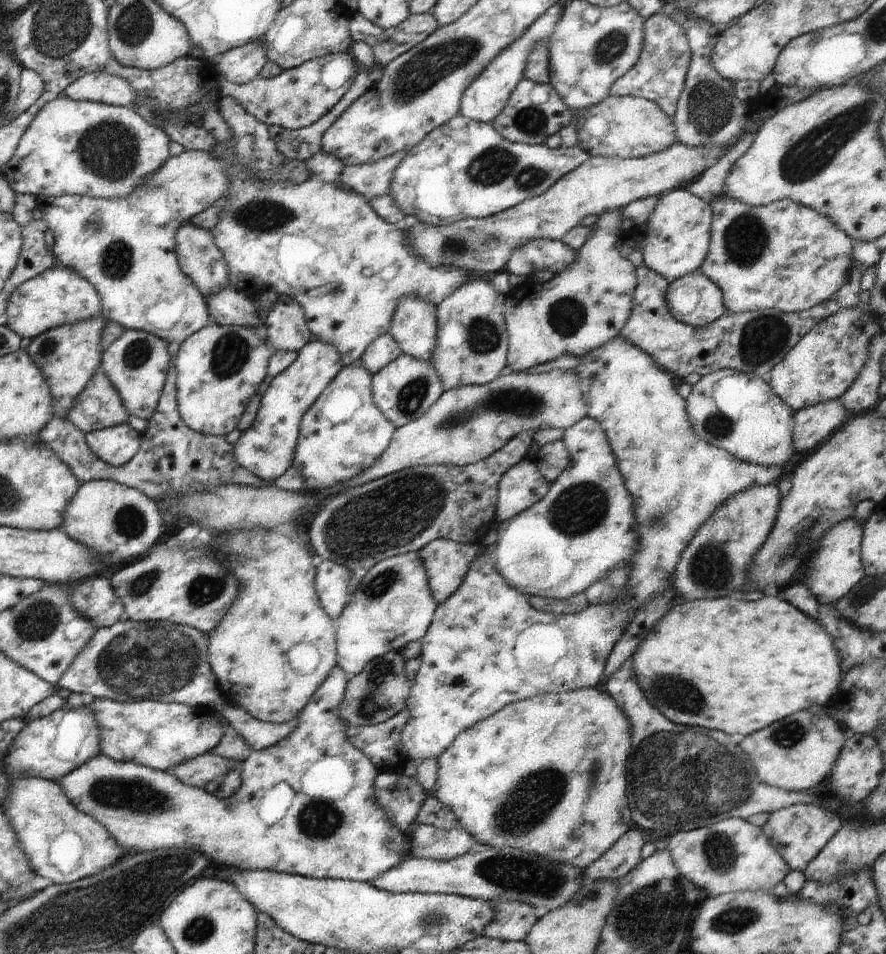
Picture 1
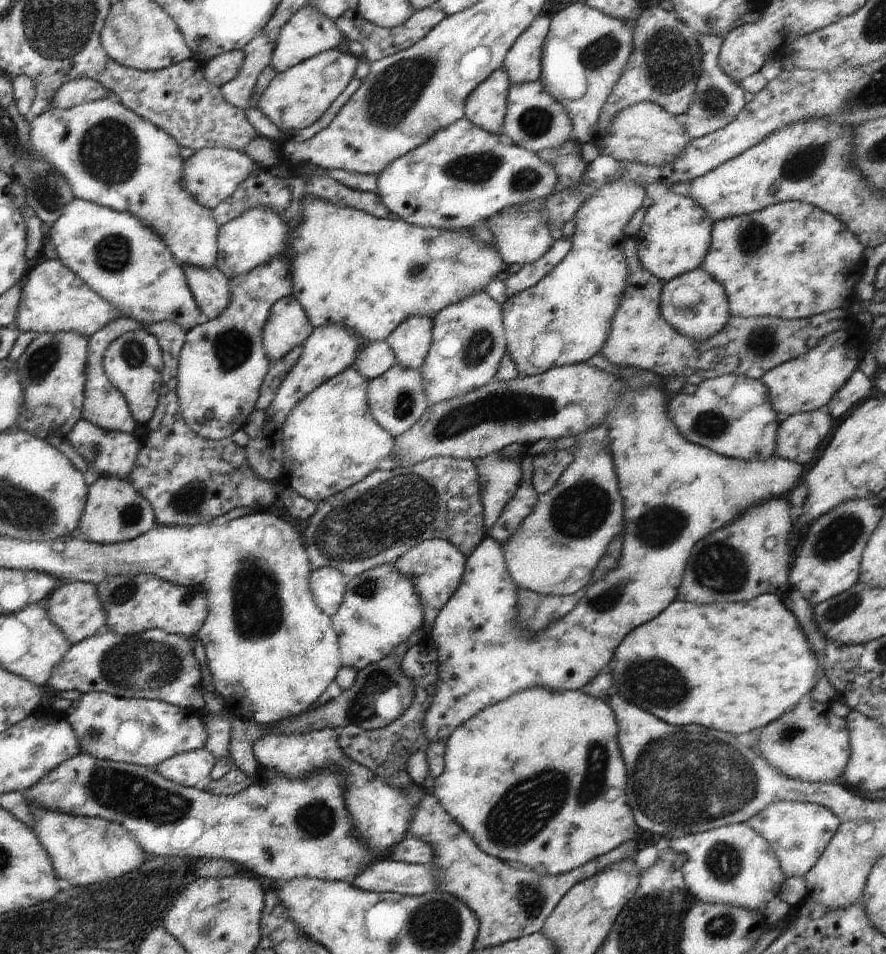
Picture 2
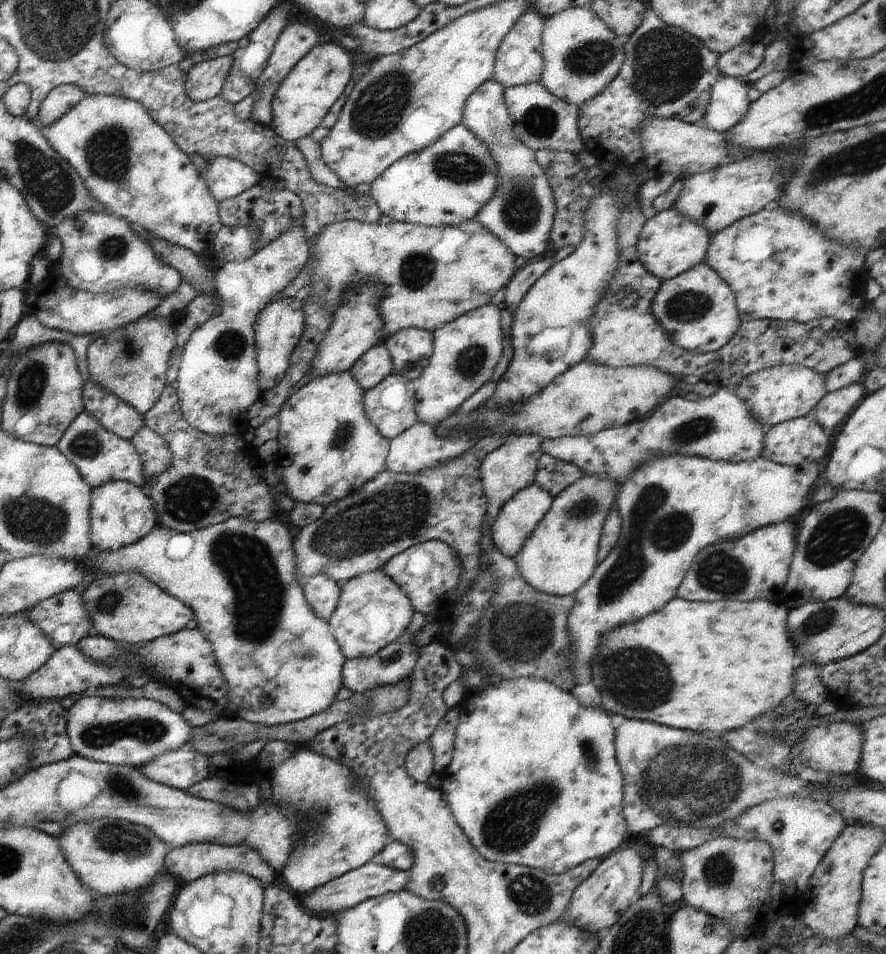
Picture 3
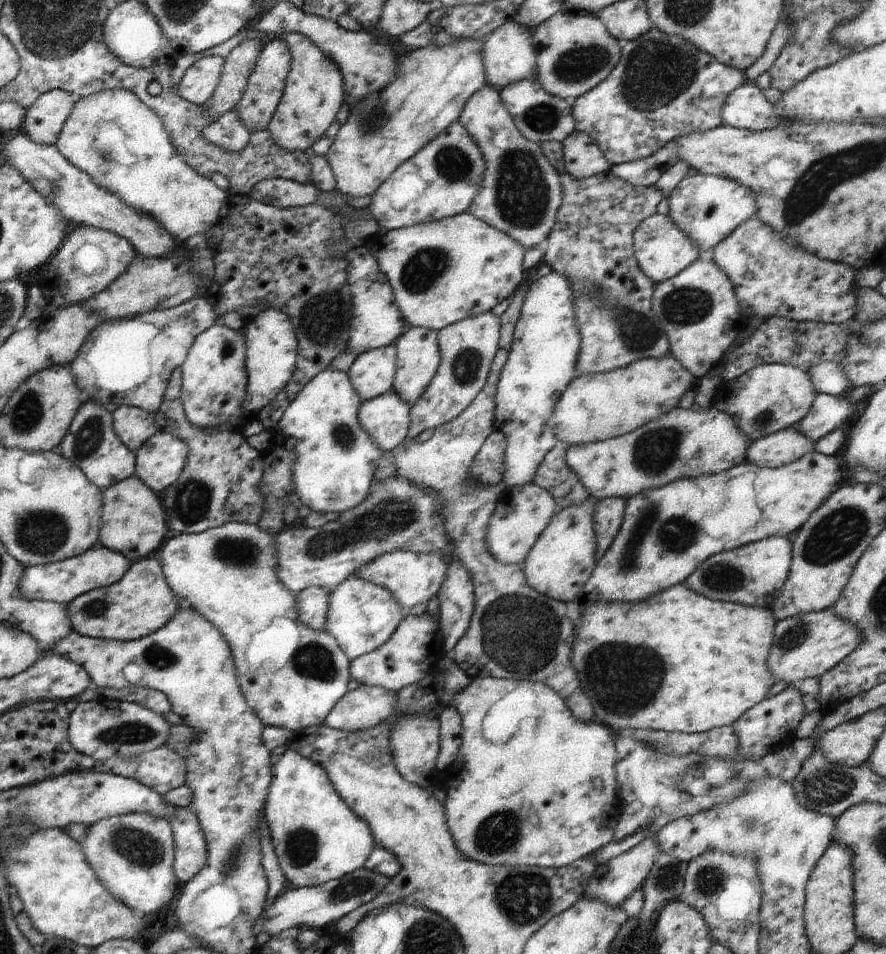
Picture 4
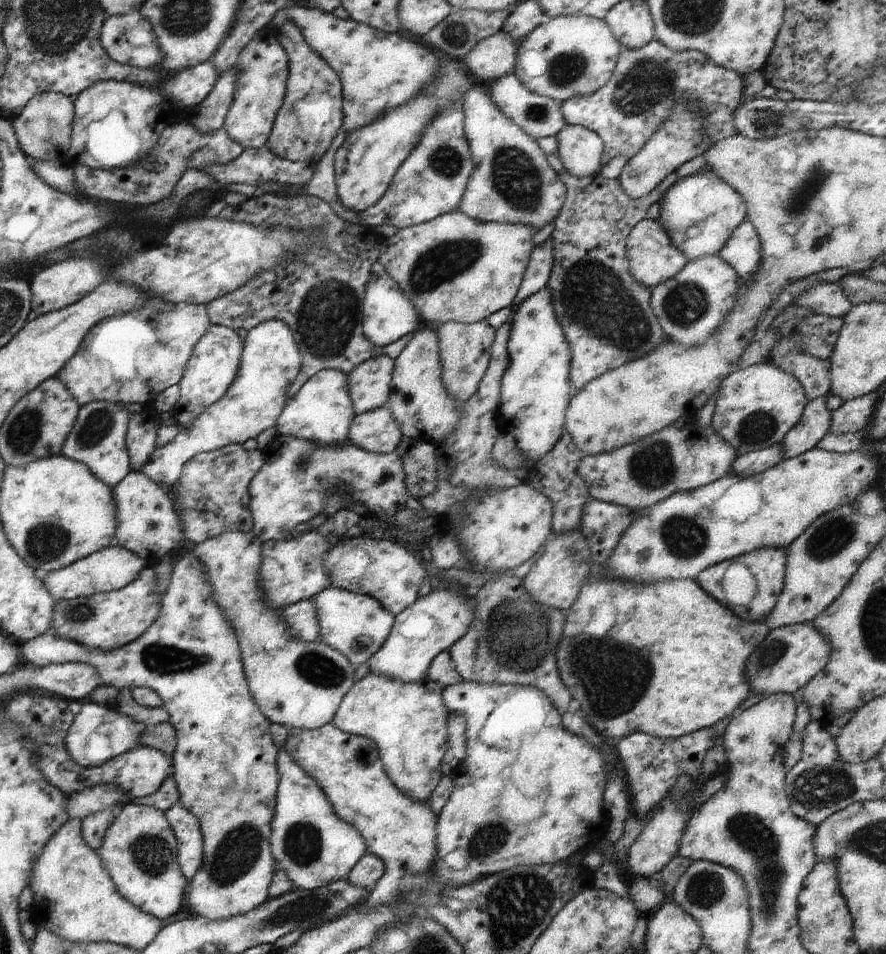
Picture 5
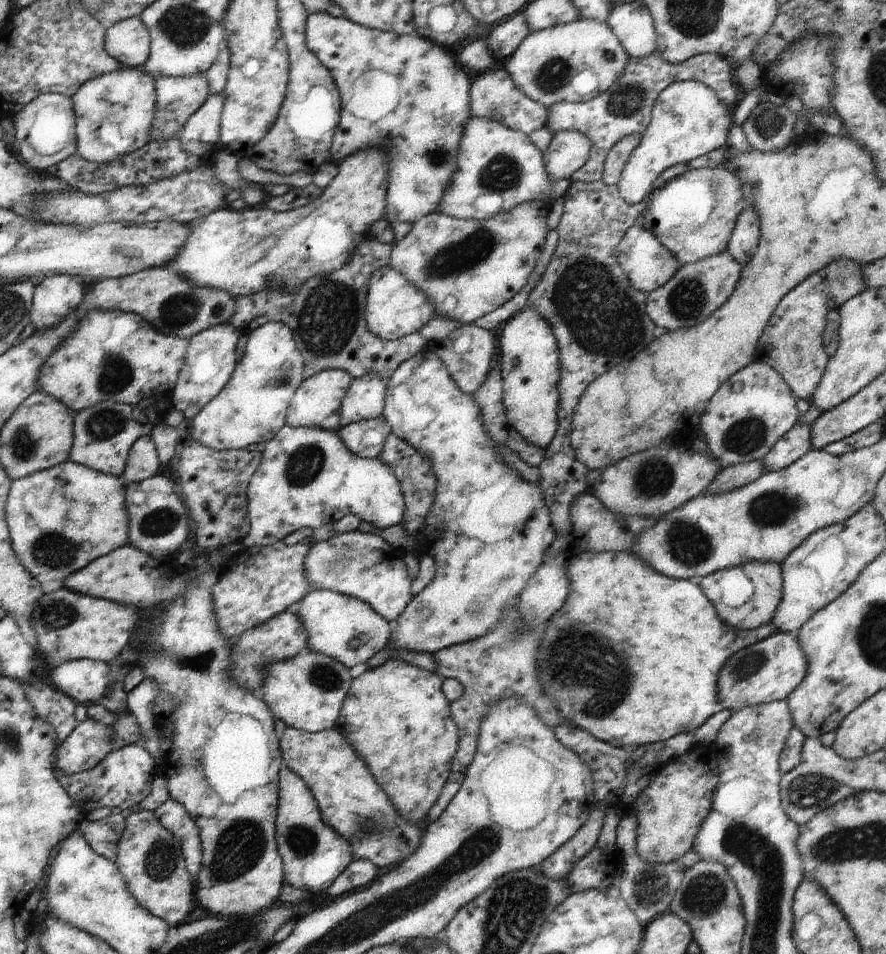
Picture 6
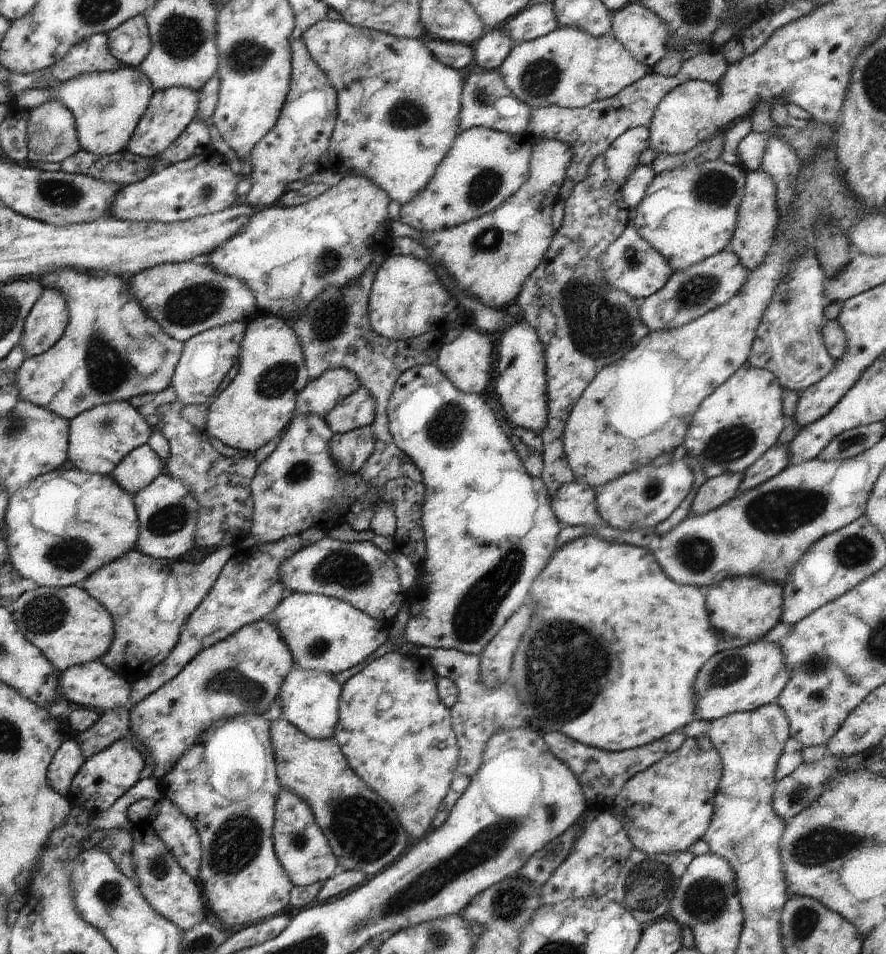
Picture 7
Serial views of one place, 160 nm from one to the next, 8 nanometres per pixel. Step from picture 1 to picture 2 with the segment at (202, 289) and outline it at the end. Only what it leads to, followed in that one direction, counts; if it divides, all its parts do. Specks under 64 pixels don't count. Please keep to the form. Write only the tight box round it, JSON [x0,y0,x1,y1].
[29,99,220,269]

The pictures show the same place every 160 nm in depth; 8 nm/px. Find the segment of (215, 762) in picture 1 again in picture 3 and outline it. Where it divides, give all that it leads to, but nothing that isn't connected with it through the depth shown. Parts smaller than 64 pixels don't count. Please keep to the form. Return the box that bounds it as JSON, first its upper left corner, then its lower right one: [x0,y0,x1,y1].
[139,748,213,791]

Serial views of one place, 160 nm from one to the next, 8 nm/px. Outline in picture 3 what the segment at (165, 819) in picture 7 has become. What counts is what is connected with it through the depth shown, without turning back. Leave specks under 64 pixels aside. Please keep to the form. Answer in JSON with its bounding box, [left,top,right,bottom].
[164,843,276,887]

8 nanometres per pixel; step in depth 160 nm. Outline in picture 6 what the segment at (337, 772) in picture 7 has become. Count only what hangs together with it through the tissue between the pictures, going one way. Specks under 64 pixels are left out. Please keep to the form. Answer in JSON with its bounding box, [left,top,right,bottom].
[279,727,422,871]

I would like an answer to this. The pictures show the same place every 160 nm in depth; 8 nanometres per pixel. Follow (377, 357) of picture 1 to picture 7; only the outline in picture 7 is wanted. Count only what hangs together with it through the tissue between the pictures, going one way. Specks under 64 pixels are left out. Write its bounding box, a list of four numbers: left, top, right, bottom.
[326,386,375,434]

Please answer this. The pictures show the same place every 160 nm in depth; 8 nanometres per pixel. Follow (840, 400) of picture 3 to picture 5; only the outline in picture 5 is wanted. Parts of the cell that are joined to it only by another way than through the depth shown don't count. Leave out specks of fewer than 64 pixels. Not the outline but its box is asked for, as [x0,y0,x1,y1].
[780,397,831,459]

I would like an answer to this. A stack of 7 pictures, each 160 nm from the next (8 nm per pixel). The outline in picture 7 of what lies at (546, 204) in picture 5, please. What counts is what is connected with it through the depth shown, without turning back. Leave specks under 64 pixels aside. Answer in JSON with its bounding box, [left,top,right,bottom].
[398,127,536,234]

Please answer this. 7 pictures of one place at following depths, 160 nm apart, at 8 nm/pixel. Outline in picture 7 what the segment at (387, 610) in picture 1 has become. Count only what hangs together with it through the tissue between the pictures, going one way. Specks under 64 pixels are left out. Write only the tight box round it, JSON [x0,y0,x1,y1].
[264,593,390,675]

